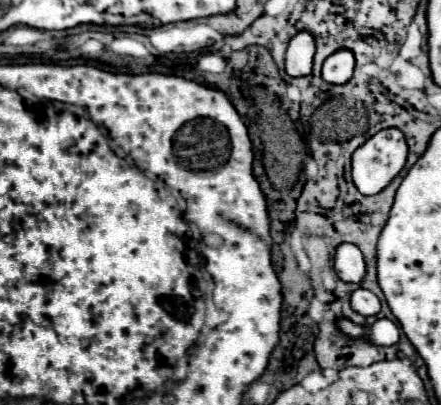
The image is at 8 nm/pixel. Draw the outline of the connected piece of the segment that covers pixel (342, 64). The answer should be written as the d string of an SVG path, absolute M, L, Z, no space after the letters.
M339 49L335 55L329 55L323 63L323 81L333 83L333 85L343 85L351 79L355 67L355 57L349 49Z

